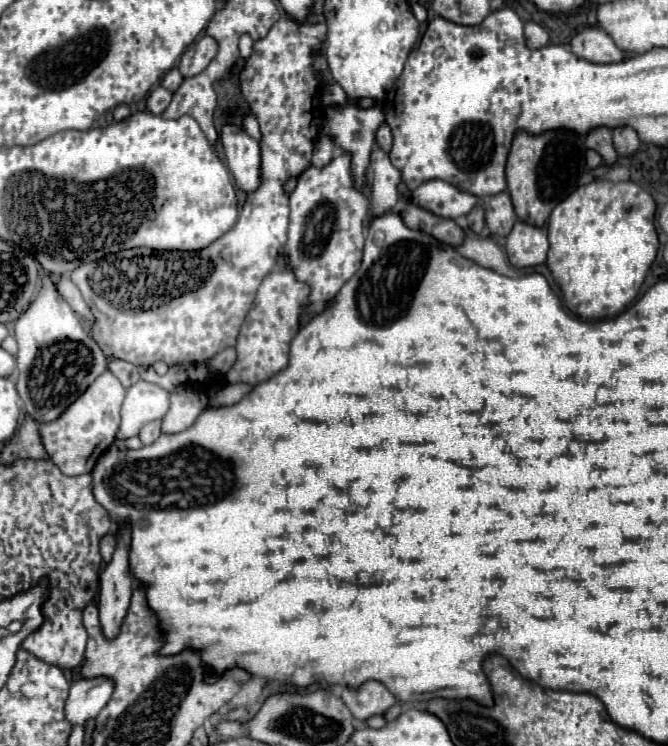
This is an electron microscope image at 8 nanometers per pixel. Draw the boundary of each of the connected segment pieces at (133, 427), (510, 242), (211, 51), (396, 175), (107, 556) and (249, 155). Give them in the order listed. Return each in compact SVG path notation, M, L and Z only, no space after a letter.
M139 380L127 390L121 408L121 426L117 430L117 440L127 440L137 436L141 426L151 420L159 420L169 410L169 394L145 380Z
M517 220L505 244L509 262L519 268L543 264L549 252L549 240L545 228Z
M205 34L201 40L191 44L191 48L183 52L179 60L179 72L183 74L183 78L197 76L199 72L203 72L209 66L215 54L217 54L217 42Z
M377 148L371 154L371 208L369 216L381 216L387 210L393 210L399 204L399 184L401 184L401 172L389 162L387 152Z
M115 534L105 536L105 538L101 540L101 556L103 556L103 562L109 562L109 560L111 560L113 550L115 550Z
M225 126L221 132L227 166L239 190L255 192L261 184L261 150L257 140L235 126Z

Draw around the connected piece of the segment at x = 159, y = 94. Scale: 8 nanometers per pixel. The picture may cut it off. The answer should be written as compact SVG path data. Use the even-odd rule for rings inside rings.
M157 86L147 98L147 110L151 114L161 114L169 102L171 102L171 92L165 90L163 86Z

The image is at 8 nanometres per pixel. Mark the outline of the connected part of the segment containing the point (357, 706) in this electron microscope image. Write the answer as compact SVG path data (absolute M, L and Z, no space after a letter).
M367 680L357 688L343 688L341 694L347 708L357 720L367 720L369 716L383 714L395 704L395 696L377 680Z

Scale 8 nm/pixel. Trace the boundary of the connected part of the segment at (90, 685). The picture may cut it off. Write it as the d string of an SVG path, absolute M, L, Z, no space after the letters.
M107 676L75 680L71 684L69 698L65 704L67 720L71 720L71 724L83 724L95 718L103 710L103 706L111 700L113 690L115 684Z

